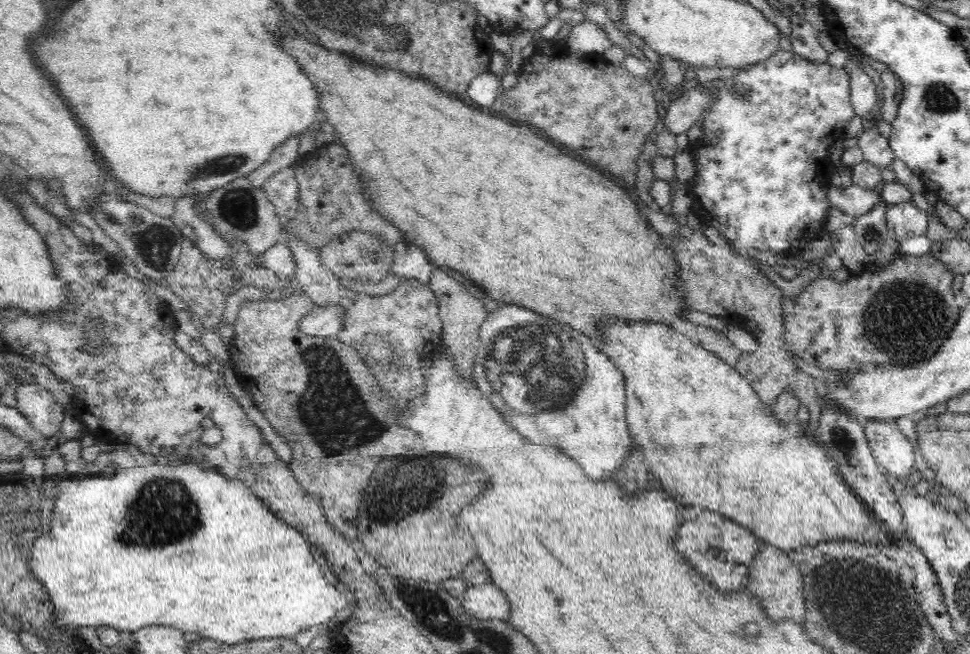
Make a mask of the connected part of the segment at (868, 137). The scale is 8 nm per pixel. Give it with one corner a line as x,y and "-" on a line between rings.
873,122
858,135
857,145
863,150
866,161
878,167
891,168
895,158
894,151
889,145
889,139
878,131

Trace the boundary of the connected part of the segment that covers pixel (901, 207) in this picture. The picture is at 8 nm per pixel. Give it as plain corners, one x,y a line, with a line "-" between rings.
913,202
888,205
886,210
887,234
896,241
922,236
927,231
928,215

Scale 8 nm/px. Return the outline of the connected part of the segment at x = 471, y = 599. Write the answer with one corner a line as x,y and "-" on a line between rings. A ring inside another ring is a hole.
494,584
472,586
463,593
464,610
478,620
507,620
510,603
501,588

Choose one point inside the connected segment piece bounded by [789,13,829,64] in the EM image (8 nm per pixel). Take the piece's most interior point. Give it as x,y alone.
804,39

